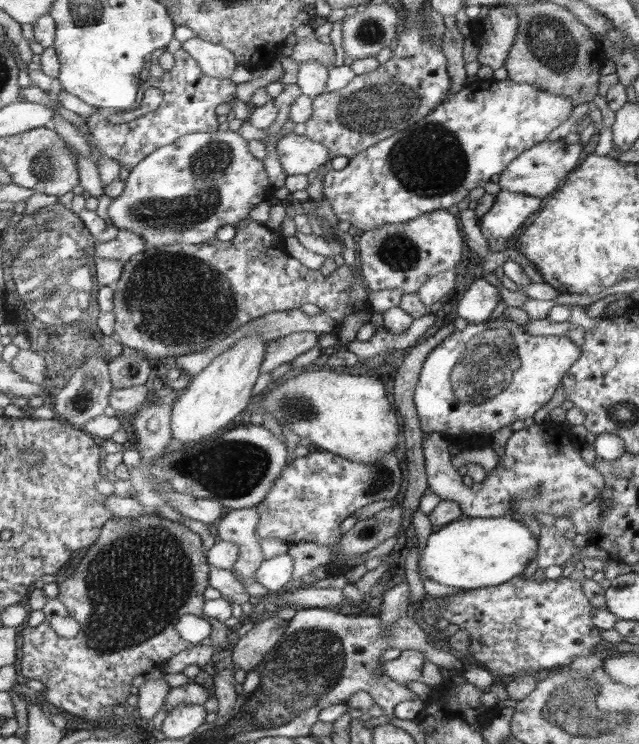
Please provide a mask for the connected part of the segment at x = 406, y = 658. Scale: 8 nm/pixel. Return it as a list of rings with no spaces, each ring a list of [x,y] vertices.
[[[419,650],[403,651],[398,658],[384,661],[383,668],[388,677],[404,686],[408,682],[422,679],[425,654]]]

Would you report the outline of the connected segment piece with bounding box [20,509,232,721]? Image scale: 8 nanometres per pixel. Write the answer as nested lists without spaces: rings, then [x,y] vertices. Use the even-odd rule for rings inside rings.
[[[149,509],[138,518],[118,518],[113,516],[104,524],[99,540],[85,551],[86,555],[80,558],[78,568],[72,570],[73,573],[70,574],[64,582],[57,584],[60,589],[57,599],[66,605],[70,617],[79,622],[81,626],[79,633],[75,637],[66,638],[58,635],[54,630],[45,627],[39,629],[37,627],[28,626],[26,629],[22,630],[22,646],[20,646],[20,650],[22,650],[22,658],[20,658],[20,679],[24,679],[25,681],[32,679],[44,683],[46,689],[42,691],[41,694],[46,699],[46,702],[50,702],[50,704],[56,706],[58,710],[68,712],[68,714],[74,714],[74,716],[80,716],[80,718],[88,718],[88,720],[106,721],[114,717],[112,712],[114,704],[122,705],[122,702],[126,701],[130,693],[135,692],[132,685],[134,678],[141,675],[144,676],[146,671],[154,667],[160,668],[160,666],[166,665],[172,656],[191,647],[192,643],[184,640],[176,630],[176,623],[186,614],[192,614],[199,618],[207,619],[211,623],[213,631],[208,638],[199,642],[200,646],[219,646],[219,644],[221,644],[224,645],[223,648],[232,647],[232,643],[227,642],[230,630],[226,625],[204,615],[204,596],[202,596],[202,592],[204,592],[204,588],[208,586],[208,562],[206,562],[206,556],[204,556],[204,552],[202,552],[202,540],[200,540],[200,536],[198,536],[196,532],[192,532],[192,530],[186,528],[184,524],[171,521],[170,519],[164,519],[161,515],[156,514],[153,509]]]

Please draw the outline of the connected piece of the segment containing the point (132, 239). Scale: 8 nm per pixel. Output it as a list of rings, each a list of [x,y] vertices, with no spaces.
[[[119,230],[114,240],[95,243],[95,254],[93,257],[119,260],[125,263],[135,254],[146,249],[147,244],[139,234],[129,230]]]

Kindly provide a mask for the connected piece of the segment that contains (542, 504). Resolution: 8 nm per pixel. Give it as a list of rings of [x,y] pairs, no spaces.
[[[548,421],[514,431],[504,442],[504,454],[496,467],[482,482],[471,486],[464,484],[457,468],[452,464],[448,439],[441,432],[430,432],[430,436],[423,441],[429,490],[441,499],[457,502],[461,511],[470,518],[506,518],[511,516],[511,512],[536,518],[537,514],[546,513],[554,519],[566,517],[571,510],[598,500],[607,486],[603,473],[584,462],[578,450],[581,442],[576,442],[574,446],[570,431],[564,424],[554,426],[552,422],[550,438]]]

